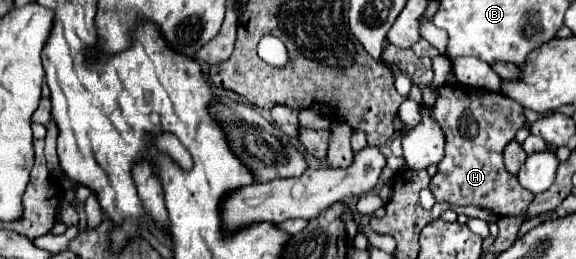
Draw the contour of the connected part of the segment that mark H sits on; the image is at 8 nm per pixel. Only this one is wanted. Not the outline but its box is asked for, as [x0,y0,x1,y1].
[431,84,533,216]

